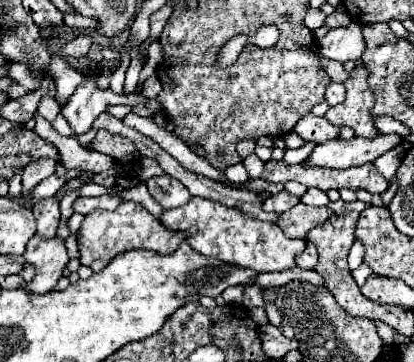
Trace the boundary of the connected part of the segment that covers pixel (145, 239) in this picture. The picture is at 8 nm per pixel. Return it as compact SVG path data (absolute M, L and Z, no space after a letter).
M121 203L115 211L93 211L85 215L83 225L79 229L77 245L79 245L79 261L81 265L91 267L93 271L101 271L115 255L129 249L149 249L159 255L167 255L177 251L183 239L187 239L191 231L169 231L165 229L147 209L137 203Z

